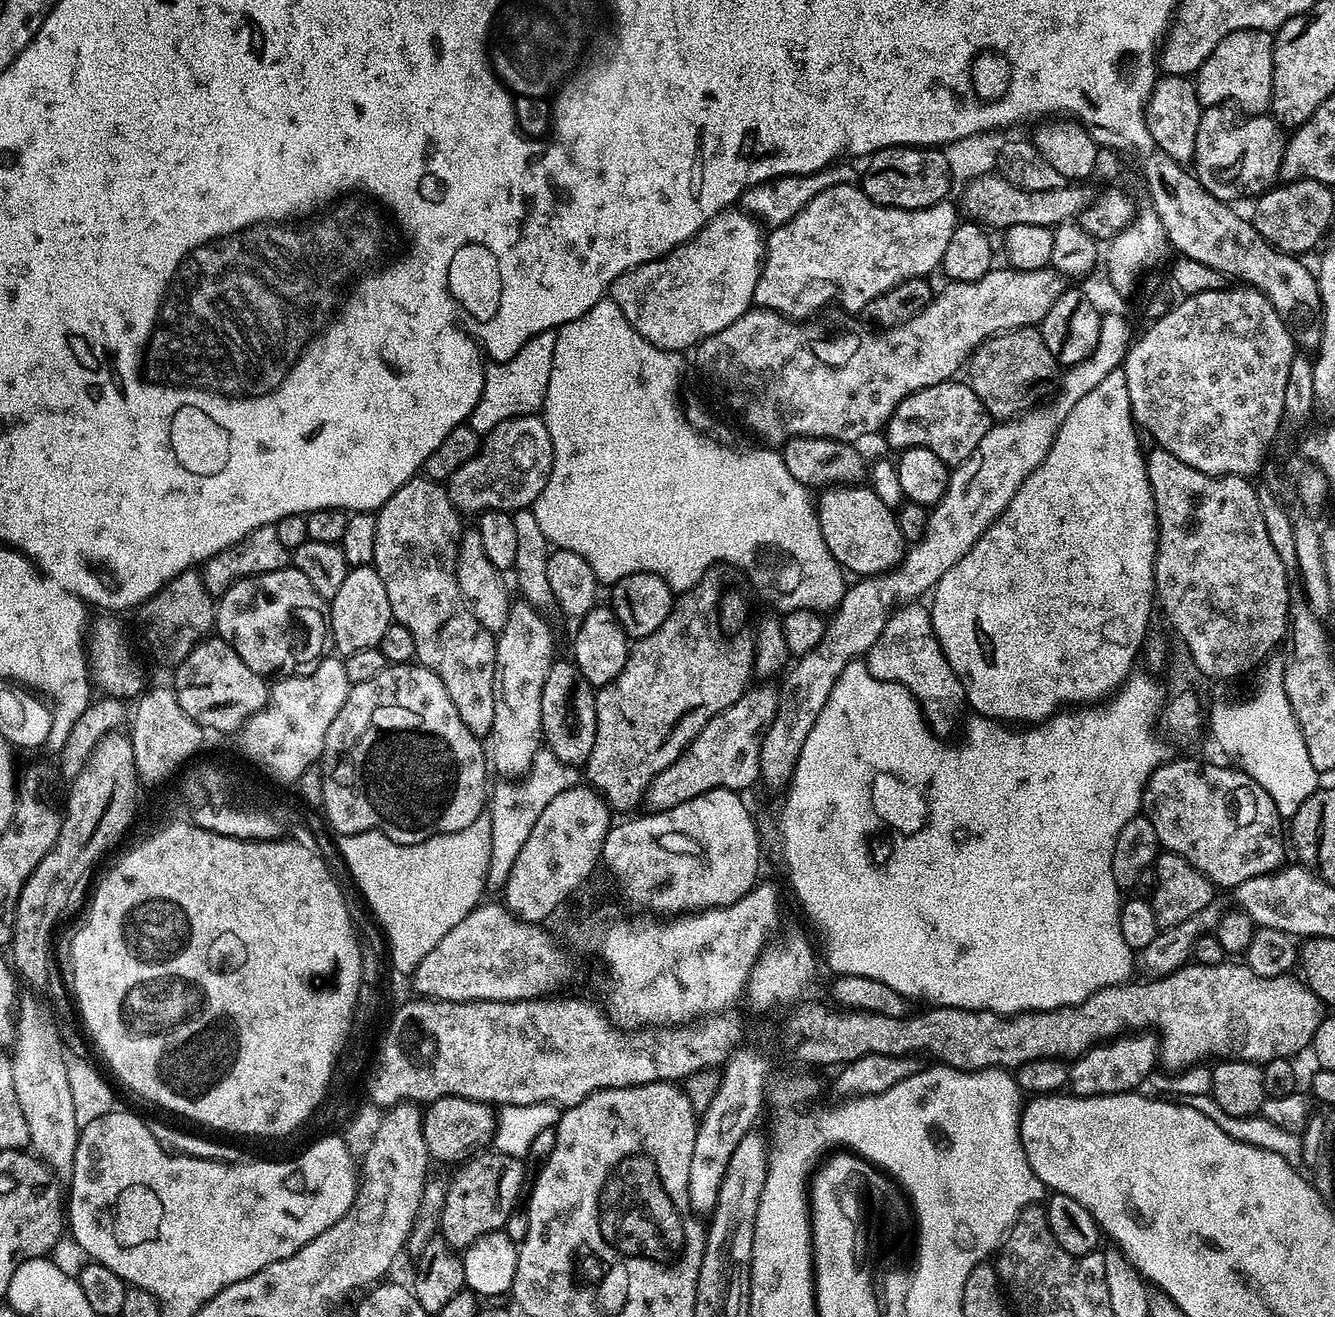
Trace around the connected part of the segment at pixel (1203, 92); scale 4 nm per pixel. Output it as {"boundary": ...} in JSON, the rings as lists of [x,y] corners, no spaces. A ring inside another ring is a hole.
{"boundary":[[[1242,30],[1222,38],[1214,46],[1214,54],[1195,73],[1196,98],[1204,106],[1220,106],[1223,100],[1252,100],[1260,92],[1260,83],[1265,83],[1266,70],[1272,67],[1272,46],[1274,40],[1267,32]]]}

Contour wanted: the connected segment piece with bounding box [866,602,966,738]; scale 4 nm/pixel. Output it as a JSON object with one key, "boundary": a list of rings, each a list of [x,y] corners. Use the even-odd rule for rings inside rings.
{"boundary":[[[912,602],[900,606],[888,617],[878,642],[866,657],[868,673],[879,680],[901,684],[911,696],[920,701],[924,719],[928,722],[933,736],[947,737],[947,732],[956,724],[960,707],[965,707],[964,687],[960,679],[940,650],[940,644],[932,634],[932,617],[927,607],[919,608]]]}

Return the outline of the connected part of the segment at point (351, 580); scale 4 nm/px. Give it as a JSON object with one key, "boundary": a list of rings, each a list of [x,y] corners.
{"boundary":[[[351,567],[332,601],[329,603],[329,633],[334,649],[341,657],[357,650],[379,647],[386,626],[391,624],[393,599],[382,583],[375,567]]]}

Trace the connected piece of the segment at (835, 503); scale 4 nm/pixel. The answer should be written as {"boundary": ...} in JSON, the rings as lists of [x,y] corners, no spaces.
{"boundary":[[[832,486],[815,501],[822,538],[840,567],[853,577],[879,576],[900,563],[906,544],[900,541],[902,529],[897,513],[878,498],[868,486]]]}

